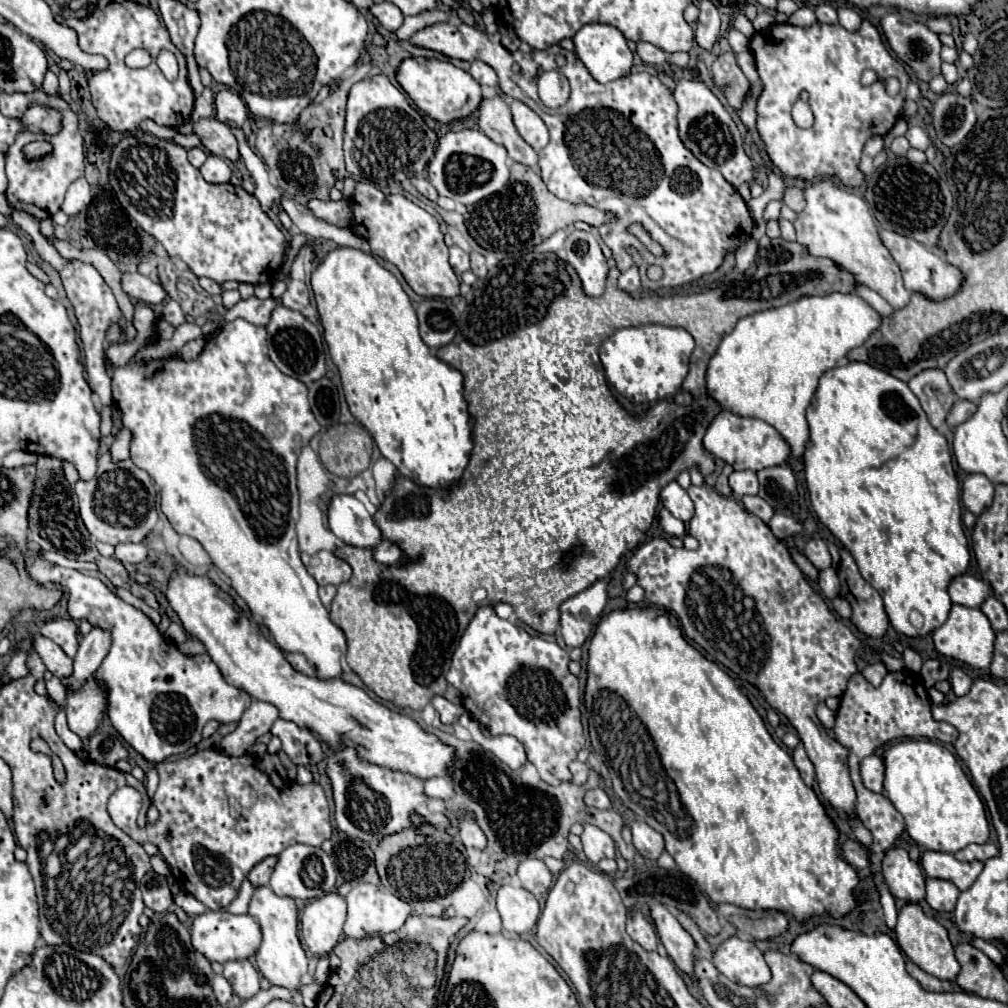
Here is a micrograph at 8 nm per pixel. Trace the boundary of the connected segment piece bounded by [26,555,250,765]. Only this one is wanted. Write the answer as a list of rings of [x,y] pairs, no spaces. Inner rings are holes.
[[[26,555],[26,567],[28,573],[38,583],[58,583],[66,591],[70,591],[68,599],[68,613],[74,621],[88,619],[94,627],[108,629],[112,633],[112,647],[102,665],[96,671],[96,677],[104,681],[108,687],[108,717],[114,725],[114,729],[126,739],[128,745],[134,747],[146,761],[152,765],[166,761],[170,755],[180,755],[188,751],[190,747],[198,745],[202,741],[202,727],[206,721],[216,719],[220,723],[232,723],[242,717],[246,707],[250,705],[250,695],[228,685],[216,667],[216,663],[206,655],[182,655],[172,643],[164,639],[164,635],[156,629],[156,625],[136,607],[122,601],[116,593],[112,593],[98,577],[82,575],[74,569],[66,569],[60,565],[50,565],[44,559],[36,559],[32,555]]]

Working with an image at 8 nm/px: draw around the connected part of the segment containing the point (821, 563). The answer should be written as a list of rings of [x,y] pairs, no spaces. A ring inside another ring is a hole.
[[[810,539],[804,547],[804,555],[816,569],[830,567],[830,553],[826,549],[826,543],[822,539]]]

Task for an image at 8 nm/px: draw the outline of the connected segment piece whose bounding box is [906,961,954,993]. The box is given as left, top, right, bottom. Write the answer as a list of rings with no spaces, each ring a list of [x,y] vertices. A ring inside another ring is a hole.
[[[906,961],[906,971],[922,985],[922,989],[926,991],[940,991],[940,993],[946,993],[946,991],[952,991],[954,985],[950,981],[942,981],[938,977],[932,977],[928,973],[924,973],[918,965],[914,965],[912,961]]]

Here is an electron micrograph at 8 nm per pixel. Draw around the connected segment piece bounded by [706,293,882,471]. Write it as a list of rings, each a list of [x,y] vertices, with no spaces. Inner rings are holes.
[[[856,293],[802,297],[790,305],[748,315],[736,323],[734,331],[722,337],[716,353],[712,355],[706,373],[708,393],[722,405],[722,409],[728,409],[736,415],[758,417],[770,423],[774,429],[778,429],[778,433],[790,443],[792,449],[790,463],[794,465],[796,471],[800,471],[802,463],[798,461],[798,457],[804,453],[808,437],[806,407],[814,397],[818,379],[822,377],[824,371],[838,367],[846,359],[846,353],[850,349],[864,345],[864,341],[872,335],[872,331],[880,327],[880,319],[882,317]]]

